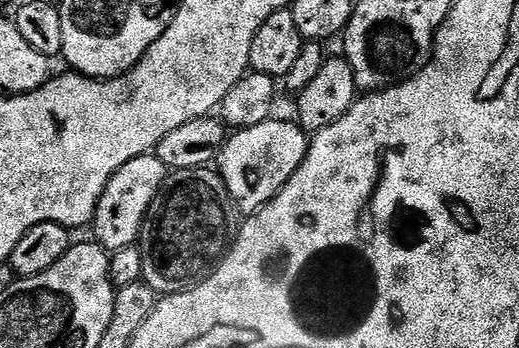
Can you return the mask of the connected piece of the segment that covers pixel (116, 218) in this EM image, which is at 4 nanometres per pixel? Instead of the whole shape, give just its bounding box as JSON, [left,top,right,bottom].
[95,154,165,253]

